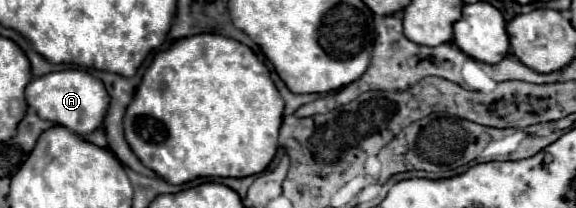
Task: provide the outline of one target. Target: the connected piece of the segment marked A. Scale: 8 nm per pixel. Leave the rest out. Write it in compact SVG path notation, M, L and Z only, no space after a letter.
M64 69L32 79L26 87L26 101L42 119L60 123L62 127L80 135L98 129L108 109L108 93L102 81L78 69Z

